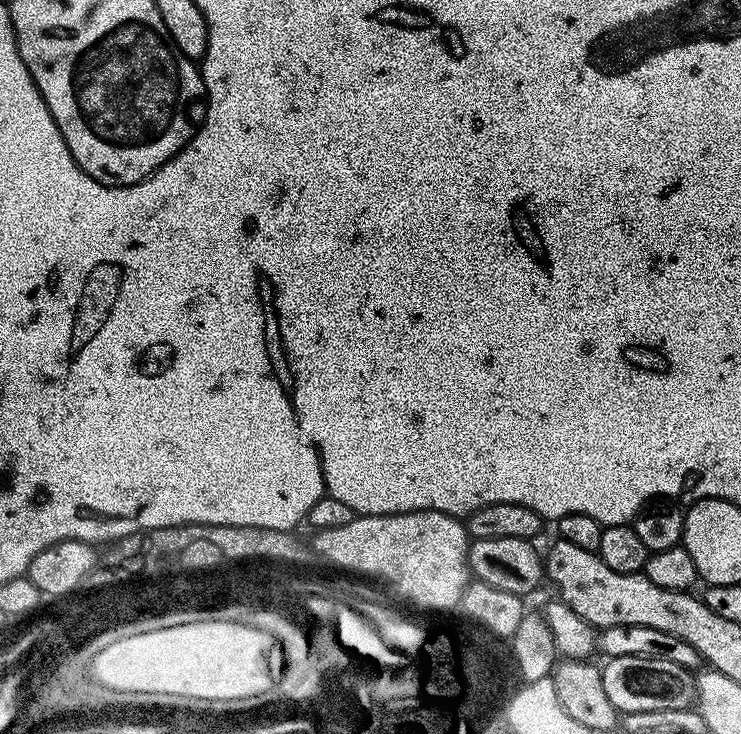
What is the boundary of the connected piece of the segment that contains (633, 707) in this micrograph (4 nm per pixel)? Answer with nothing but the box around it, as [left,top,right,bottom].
[602,656,697,713]

